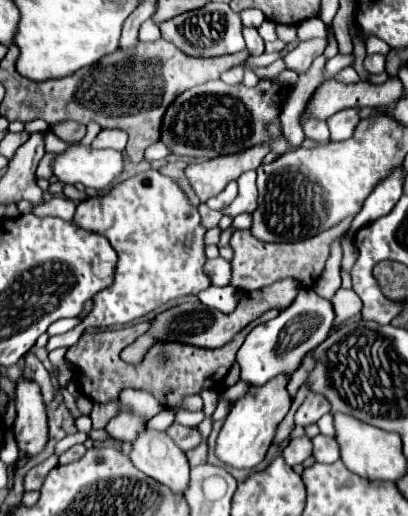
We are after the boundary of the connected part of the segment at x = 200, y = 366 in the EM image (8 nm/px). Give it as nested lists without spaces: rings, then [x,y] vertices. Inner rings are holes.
[[[138,323],[134,327],[124,327],[116,331],[84,333],[80,341],[68,349],[66,359],[78,367],[78,383],[80,383],[78,387],[84,397],[88,397],[94,403],[106,403],[110,399],[116,399],[122,389],[132,387],[152,393],[162,407],[174,407],[180,403],[184,395],[220,387],[228,369],[236,361],[238,349],[242,347],[246,335],[250,333],[250,325],[246,325],[238,335],[234,335],[230,343],[226,343],[220,349],[200,349],[182,343],[158,343],[148,351],[148,355],[140,365],[126,365],[120,359],[120,351],[126,345],[134,343],[134,339],[138,339],[146,329],[148,323]],[[218,373],[222,373],[222,379],[214,379]]]

